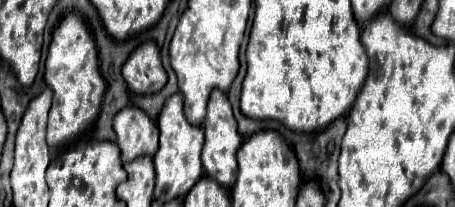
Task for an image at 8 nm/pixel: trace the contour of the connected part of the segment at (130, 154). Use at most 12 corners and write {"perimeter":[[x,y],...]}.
{"perimeter":[[138,106],[114,116],[122,162],[158,148],[158,126]]}

